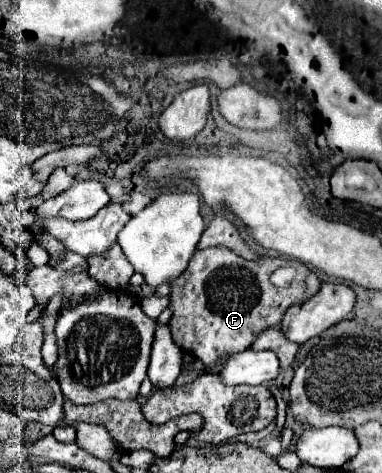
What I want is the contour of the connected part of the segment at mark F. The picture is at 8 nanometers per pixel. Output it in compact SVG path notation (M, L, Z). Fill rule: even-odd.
M210 247L196 251L188 269L172 281L172 319L168 325L176 345L200 359L208 373L216 373L222 357L246 351L262 329L280 325L292 305L308 301L318 289L318 277L300 261L274 257L246 261L230 249Z

